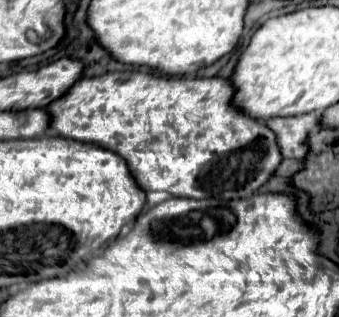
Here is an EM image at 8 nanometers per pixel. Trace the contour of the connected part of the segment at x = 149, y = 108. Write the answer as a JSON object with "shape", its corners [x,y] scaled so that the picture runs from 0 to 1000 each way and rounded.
{"shape":[[[313,227],[313,233],[301,233],[301,240],[271,240],[271,246],[236,246],[195,297],[183,297],[177,309],[165,309],[159,322],[147,322],[142,334],[136,334],[136,353],[147,360],[147,416],[153,423],[165,423],[165,429],[177,429],[177,435],[212,435],[212,442],[230,442],[230,448],[265,448],[265,454],[289,454],[295,467],[307,467],[307,473],[324,473],[324,479],[336,479],[336,486],[348,486],[366,511],[372,511],[372,524],[378,524],[378,536],[383,536],[383,549],[389,549],[389,562],[395,562],[395,574],[401,574],[401,587],[413,593],[413,599],[425,599],[434,612],[434,650],[448,653],[472,637],[484,637],[484,631],[496,631],[496,625],[572,625],[572,631],[602,631],[602,625],[637,625],[637,631],[684,631],[684,625],[732,625],[732,618],[743,618],[785,568],[796,568],[802,562],[802,549],[808,549],[808,536],[820,530],[820,517],[832,511],[832,492],[826,492],[826,473],[820,473],[820,454],[814,454],[814,435],[808,435],[808,416],[802,410],[791,410],[779,391],[767,391],[761,379],[749,379],[749,372],[737,372],[737,366],[726,366],[720,353],[708,353],[702,341],[690,341],[684,334],[684,315],[673,315],[673,309],[684,309],[684,297],[690,297],[690,278],[684,278],[684,265],[678,265],[678,252],[661,252],[661,246],[478,246],[478,240],[454,240],[454,233],[425,233],[425,227]]]}

